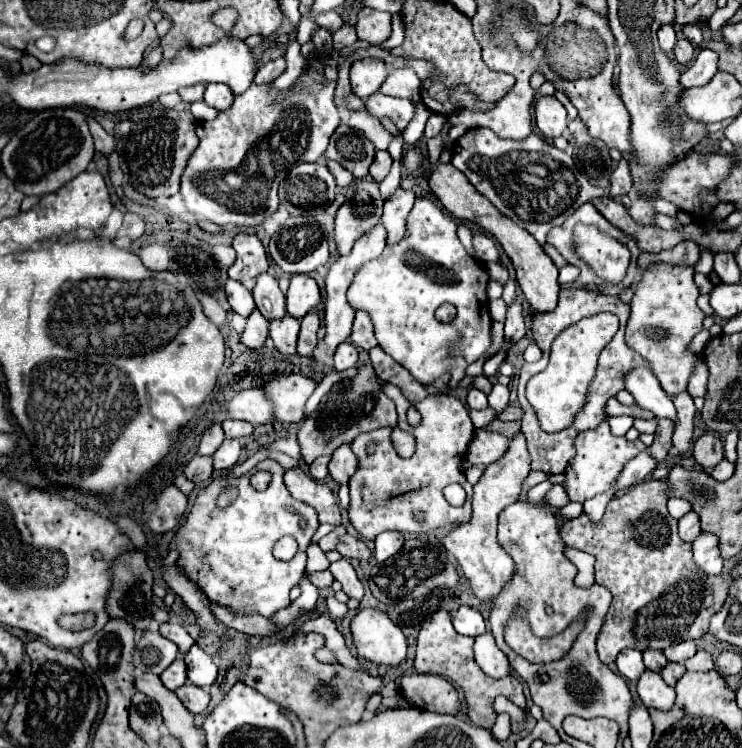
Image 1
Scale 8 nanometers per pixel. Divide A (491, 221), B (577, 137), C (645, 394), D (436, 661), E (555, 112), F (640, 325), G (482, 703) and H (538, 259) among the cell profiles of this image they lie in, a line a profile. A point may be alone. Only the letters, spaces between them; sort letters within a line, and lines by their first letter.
A H
B
C
D G
E
F

